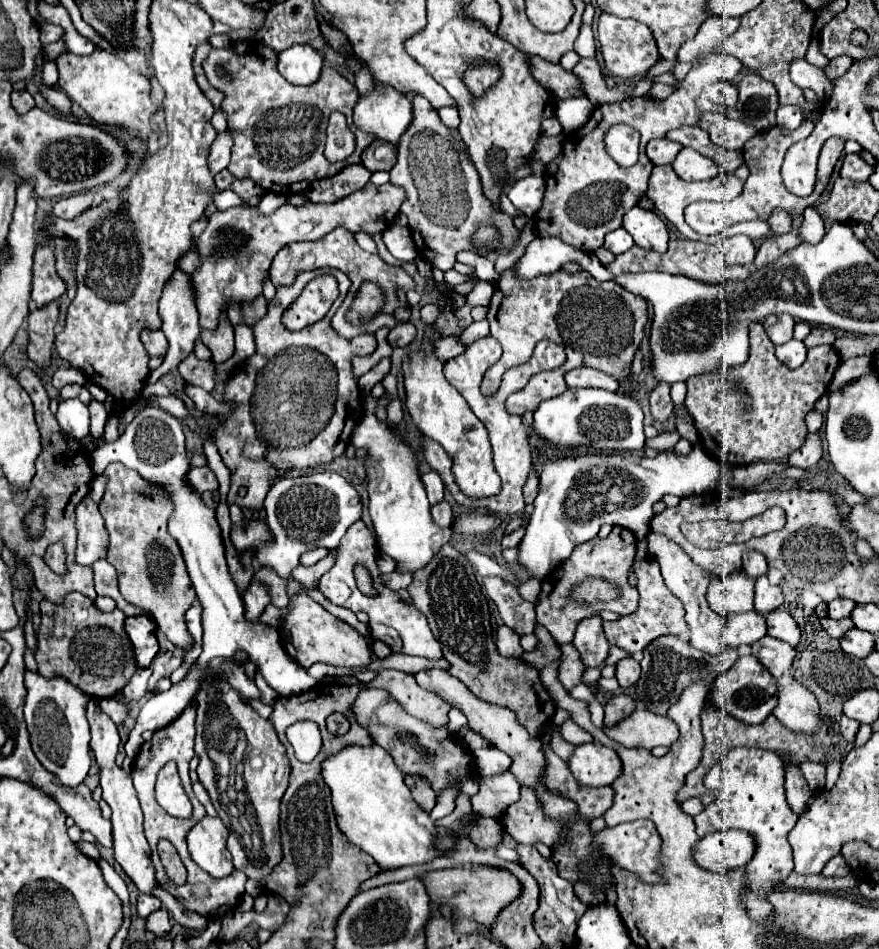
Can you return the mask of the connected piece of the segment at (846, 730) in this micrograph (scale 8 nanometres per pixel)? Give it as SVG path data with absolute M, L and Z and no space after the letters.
M841 716L841 734L845 736L845 740L847 742L853 742L855 740L855 734L857 734L857 728L859 728L859 724L857 724L857 720L849 720L847 716Z

